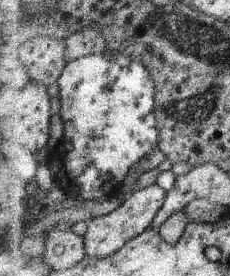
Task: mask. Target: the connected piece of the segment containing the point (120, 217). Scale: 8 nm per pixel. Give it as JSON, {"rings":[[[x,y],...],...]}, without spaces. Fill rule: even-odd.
{"rings":[[[154,183],[149,187],[136,191],[122,206],[109,215],[91,220],[89,222],[89,233],[85,236],[88,256],[98,258],[112,256],[121,248],[124,248],[128,241],[134,240],[137,236],[150,229],[153,220],[158,216],[160,210],[164,208],[168,195],[167,190]]]}

